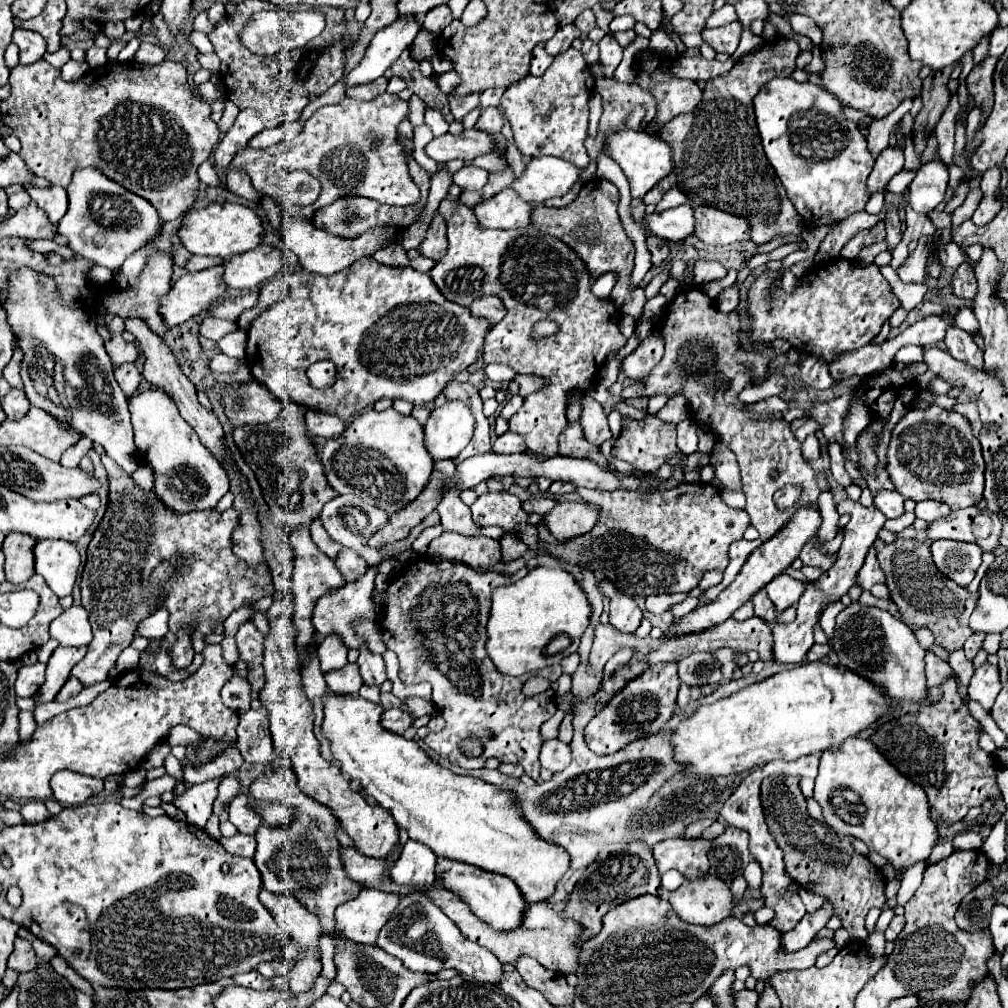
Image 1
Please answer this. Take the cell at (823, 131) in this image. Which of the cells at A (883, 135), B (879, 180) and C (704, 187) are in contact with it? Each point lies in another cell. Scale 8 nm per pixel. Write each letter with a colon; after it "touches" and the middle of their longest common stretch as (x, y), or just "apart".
A: touches (868, 148)
B: touches (868, 176)
C: touches (765, 153)

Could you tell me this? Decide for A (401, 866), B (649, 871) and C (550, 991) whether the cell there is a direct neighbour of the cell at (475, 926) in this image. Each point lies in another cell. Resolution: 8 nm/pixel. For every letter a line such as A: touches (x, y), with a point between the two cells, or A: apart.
A: touches (427, 885)
B: touches (575, 922)
C: touches (540, 964)

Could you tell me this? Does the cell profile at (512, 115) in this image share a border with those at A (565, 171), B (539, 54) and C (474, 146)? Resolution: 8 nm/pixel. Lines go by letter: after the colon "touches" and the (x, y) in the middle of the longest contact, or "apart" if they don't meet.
A: touches (558, 157)
B: touches (545, 71)
C: apart

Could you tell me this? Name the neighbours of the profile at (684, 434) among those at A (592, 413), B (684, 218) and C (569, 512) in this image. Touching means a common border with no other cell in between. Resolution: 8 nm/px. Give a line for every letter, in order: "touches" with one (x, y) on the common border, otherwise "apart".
A: apart
B: apart
C: apart

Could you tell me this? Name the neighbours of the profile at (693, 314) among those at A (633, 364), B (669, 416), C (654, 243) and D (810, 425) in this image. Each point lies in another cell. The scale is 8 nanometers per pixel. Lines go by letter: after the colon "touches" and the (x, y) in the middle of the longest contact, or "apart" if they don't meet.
A: touches (657, 363)
B: touches (686, 399)
C: apart
D: touches (796, 438)

